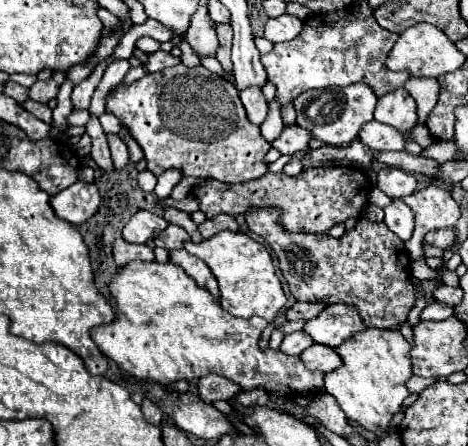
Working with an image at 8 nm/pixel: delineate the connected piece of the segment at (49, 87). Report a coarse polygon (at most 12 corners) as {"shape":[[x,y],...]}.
{"shape":[[37,80],[29,88],[29,98],[49,102],[57,98],[59,84]]}

